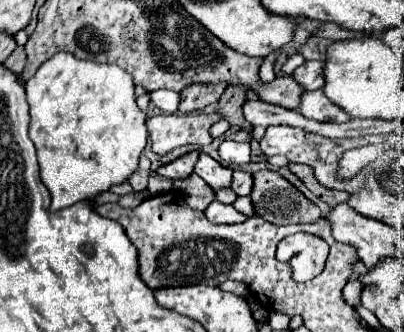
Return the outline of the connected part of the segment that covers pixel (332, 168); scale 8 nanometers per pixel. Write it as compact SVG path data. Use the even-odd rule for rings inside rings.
M268 127L264 137L260 139L260 149L266 157L270 155L284 155L290 163L304 163L308 167L314 169L314 175L316 175L316 181L328 189L338 189L338 191L348 191L348 193L356 193L364 187L364 179L368 175L368 171L362 171L360 175L356 175L354 179L342 183L336 179L336 167L338 167L338 159L342 157L344 151L348 149L354 149L354 147L360 147L360 145L368 145L368 143L374 143L376 137L366 137L366 139L326 139L326 137L320 137L316 133L308 133L308 131L302 131L302 129L296 129L296 127Z

